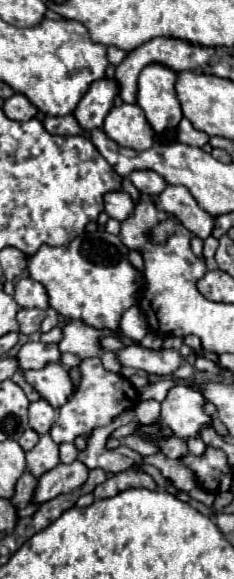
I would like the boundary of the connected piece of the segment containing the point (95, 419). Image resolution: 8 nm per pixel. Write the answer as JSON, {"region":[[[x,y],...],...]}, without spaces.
{"region":[[[99,358],[81,360],[79,372],[81,372],[81,382],[77,390],[71,394],[71,398],[57,410],[57,422],[51,428],[51,438],[57,444],[73,442],[77,436],[89,438],[89,434],[95,428],[107,426],[115,416],[139,404],[139,392],[135,390],[135,386],[125,376],[105,370]]]}

